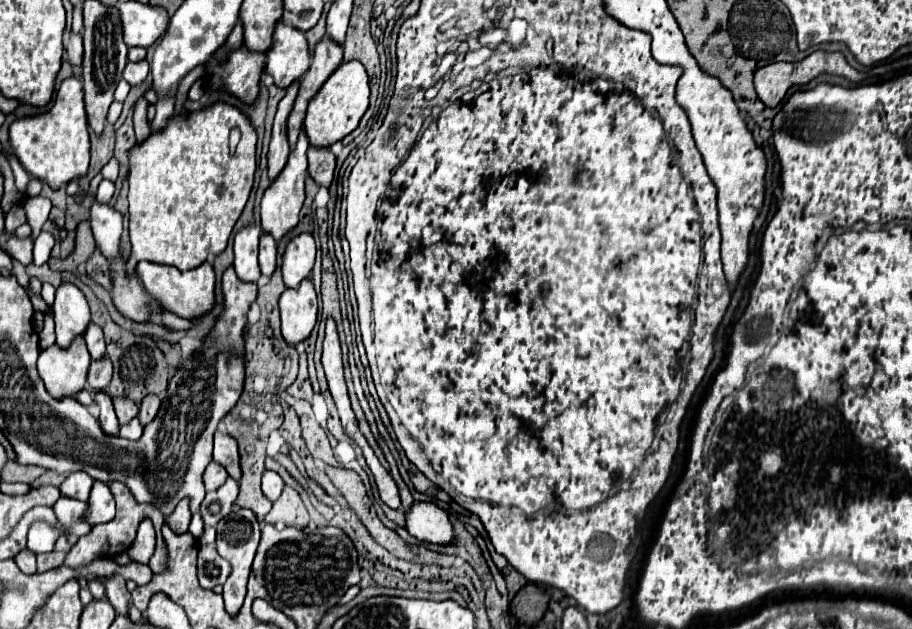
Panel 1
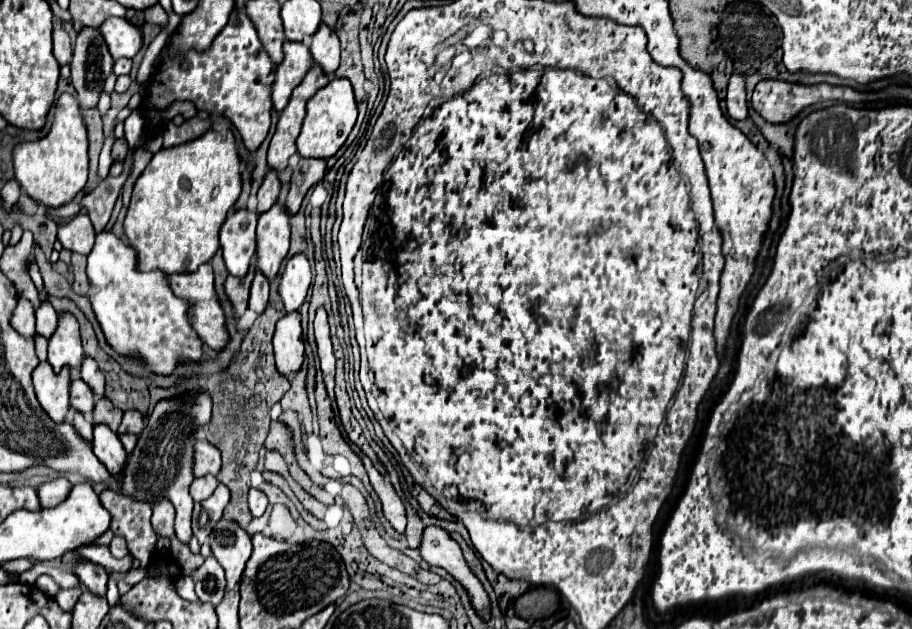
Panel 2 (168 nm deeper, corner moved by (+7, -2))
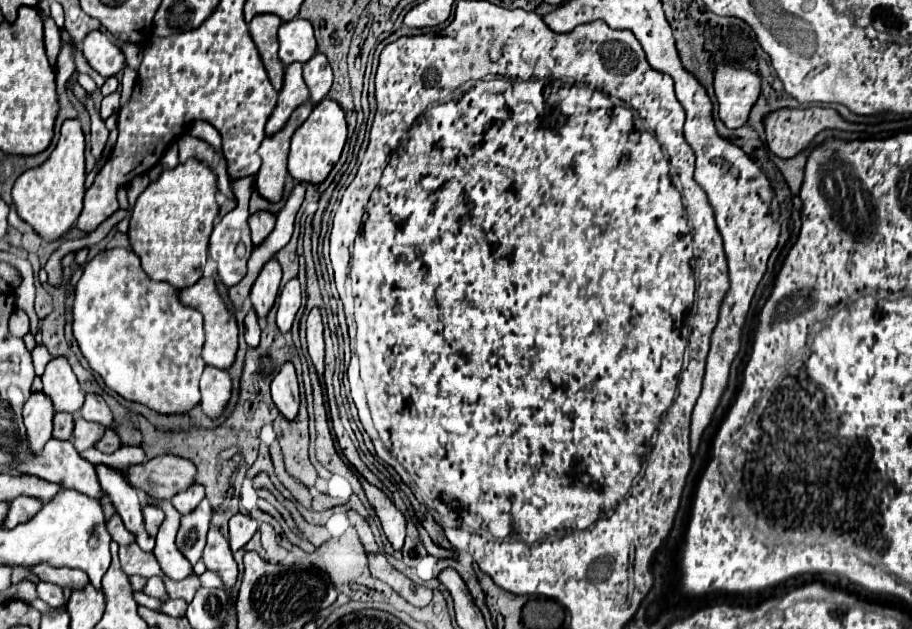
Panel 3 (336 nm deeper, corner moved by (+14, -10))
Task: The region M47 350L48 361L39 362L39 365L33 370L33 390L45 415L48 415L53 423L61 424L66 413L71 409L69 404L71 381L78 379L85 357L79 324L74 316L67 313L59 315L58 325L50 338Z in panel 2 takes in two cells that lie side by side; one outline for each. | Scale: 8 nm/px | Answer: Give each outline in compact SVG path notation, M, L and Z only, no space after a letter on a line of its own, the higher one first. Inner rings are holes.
M67 313L59 315L58 325L50 338L47 350L48 363L56 375L63 369L69 369L71 381L78 379L85 354L79 324L74 316Z
M42 361L33 371L33 390L43 412L53 423L63 423L66 413L71 409L69 369L63 369L56 375L48 361Z

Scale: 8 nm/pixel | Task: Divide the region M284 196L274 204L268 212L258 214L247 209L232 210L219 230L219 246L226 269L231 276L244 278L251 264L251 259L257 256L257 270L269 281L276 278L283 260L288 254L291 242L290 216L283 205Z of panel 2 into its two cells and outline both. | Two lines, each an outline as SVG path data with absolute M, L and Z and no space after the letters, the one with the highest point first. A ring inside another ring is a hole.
M284 196L257 220L257 270L269 281L276 278L291 242L290 216L283 205Z
M247 209L232 210L219 230L219 246L231 276L244 278L257 250L259 214Z

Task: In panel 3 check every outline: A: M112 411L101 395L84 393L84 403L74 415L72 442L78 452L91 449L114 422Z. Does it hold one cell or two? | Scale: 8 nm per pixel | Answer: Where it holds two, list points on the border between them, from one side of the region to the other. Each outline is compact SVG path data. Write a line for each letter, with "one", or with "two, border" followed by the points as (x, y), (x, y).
A: two, border (77, 413), (86, 419), (100, 422), (107, 427)

